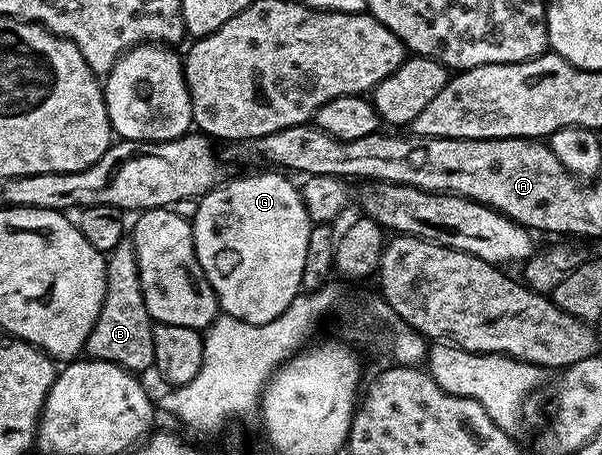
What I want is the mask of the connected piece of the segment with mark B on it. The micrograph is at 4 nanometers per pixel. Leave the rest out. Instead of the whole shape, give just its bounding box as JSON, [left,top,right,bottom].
[84,242,155,373]

